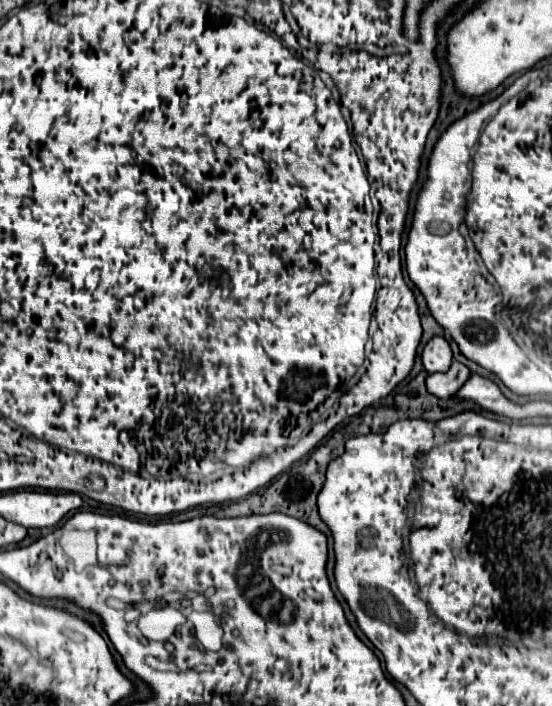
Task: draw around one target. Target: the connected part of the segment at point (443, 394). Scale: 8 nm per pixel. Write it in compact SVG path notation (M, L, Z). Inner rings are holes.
M454 360L448 372L428 374L426 386L428 386L428 392L432 392L440 398L450 398L452 394L456 394L464 386L464 382L468 378L470 378L470 370L462 362Z

